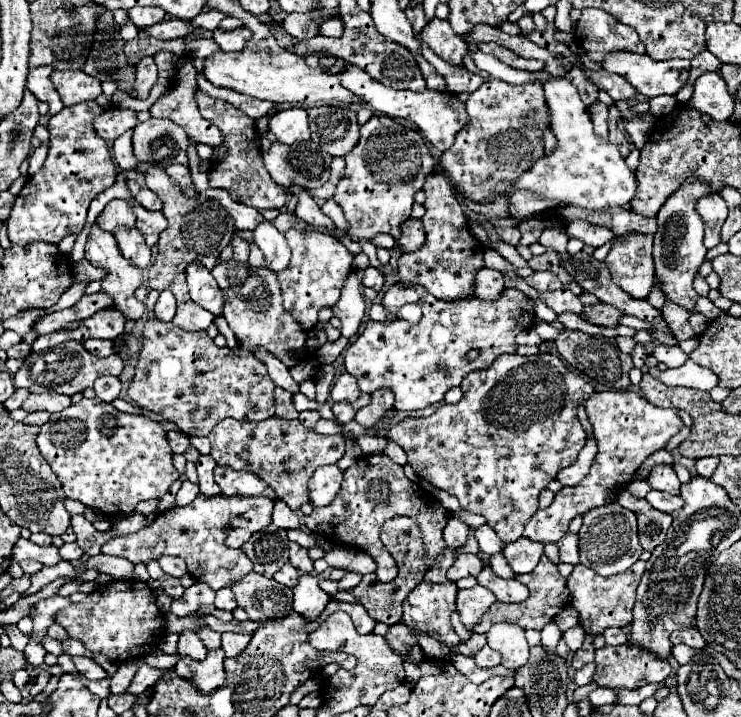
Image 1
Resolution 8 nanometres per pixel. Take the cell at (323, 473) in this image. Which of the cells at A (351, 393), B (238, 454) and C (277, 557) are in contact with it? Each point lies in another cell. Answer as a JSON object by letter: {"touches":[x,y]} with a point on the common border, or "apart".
{"A":"apart","B":{"touches":[312,474]},"C":"apart"}

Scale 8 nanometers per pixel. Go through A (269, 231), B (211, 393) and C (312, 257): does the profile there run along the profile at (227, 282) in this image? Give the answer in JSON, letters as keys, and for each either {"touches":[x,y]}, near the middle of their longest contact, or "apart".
{"A":{"touches":[270,270]},"B":{"touches":[245,349]},"C":{"touches":[286,309]}}

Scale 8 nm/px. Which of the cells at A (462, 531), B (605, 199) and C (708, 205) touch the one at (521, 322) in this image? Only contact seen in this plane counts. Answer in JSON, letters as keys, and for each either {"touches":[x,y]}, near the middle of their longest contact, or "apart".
{"A":"apart","B":"apart","C":"apart"}

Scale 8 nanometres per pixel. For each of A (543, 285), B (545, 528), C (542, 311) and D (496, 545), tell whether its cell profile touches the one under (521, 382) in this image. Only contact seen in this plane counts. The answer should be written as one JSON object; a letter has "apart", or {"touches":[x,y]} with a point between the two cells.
{"A":"apart","B":{"touches":[527,521]},"C":"apart","D":{"touches":[496,533]}}

